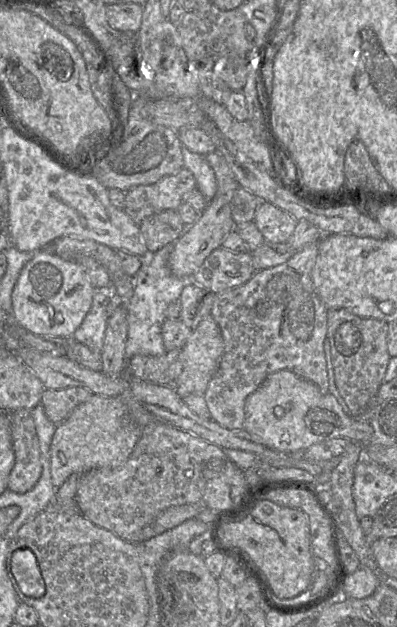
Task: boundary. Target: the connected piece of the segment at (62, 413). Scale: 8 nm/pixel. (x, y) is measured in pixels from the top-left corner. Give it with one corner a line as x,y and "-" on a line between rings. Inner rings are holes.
80,386
59,390
45,389
40,404
43,406
47,418
55,425
59,425
70,416
77,406
88,401
92,395
91,391

